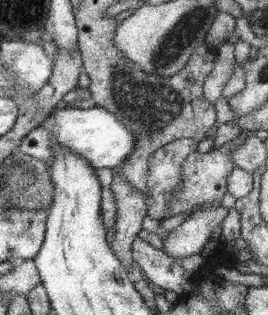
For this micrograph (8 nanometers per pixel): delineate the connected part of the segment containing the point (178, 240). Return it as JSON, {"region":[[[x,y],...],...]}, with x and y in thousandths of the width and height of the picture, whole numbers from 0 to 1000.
{"region":[[[828,651],[728,670],[627,743],[608,765],[616,800],[664,822],[743,806],[851,673]]]}

